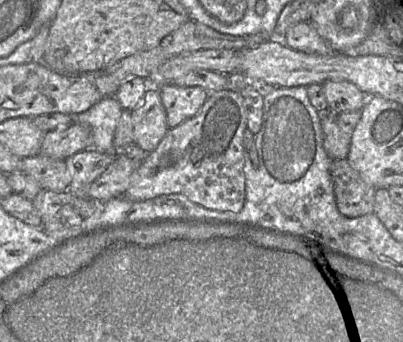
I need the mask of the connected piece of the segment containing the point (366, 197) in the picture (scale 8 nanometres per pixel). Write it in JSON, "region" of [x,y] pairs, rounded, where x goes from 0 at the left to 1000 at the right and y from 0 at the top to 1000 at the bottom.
{"region":[[[829,465],[819,485],[834,596],[866,637],[928,626],[933,550],[908,535],[856,465]]]}

